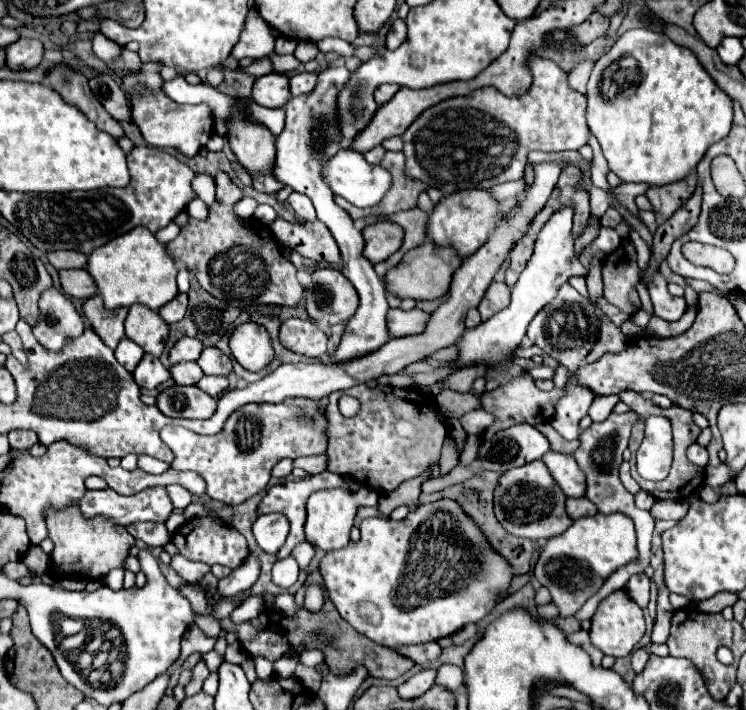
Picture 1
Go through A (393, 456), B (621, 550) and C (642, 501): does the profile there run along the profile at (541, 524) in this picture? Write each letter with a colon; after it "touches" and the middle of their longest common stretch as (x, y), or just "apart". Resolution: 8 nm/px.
A: apart
B: touches (557, 535)
C: apart

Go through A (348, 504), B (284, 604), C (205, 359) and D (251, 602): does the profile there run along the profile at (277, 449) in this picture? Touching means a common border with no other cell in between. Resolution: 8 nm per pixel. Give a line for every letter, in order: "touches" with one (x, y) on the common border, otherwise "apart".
A: apart
B: apart
C: apart
D: apart

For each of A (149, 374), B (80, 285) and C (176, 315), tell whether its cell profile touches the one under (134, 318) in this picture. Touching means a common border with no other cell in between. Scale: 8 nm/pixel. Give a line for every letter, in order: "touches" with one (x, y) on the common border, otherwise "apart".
A: touches (151, 354)
B: apart
C: touches (163, 318)

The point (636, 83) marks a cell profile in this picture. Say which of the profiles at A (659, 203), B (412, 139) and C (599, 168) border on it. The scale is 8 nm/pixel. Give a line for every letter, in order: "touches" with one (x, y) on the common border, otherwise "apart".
A: touches (672, 182)
B: touches (585, 116)
C: touches (601, 149)

